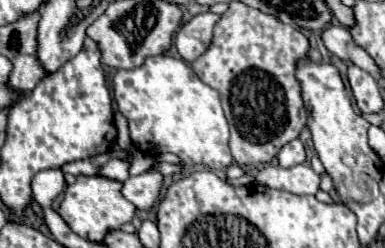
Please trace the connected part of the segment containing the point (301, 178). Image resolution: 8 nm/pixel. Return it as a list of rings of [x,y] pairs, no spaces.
[[[268,165],[260,169],[260,173],[256,175],[256,183],[294,195],[314,195],[320,185],[320,177],[312,171],[310,165],[294,165],[288,169]]]

